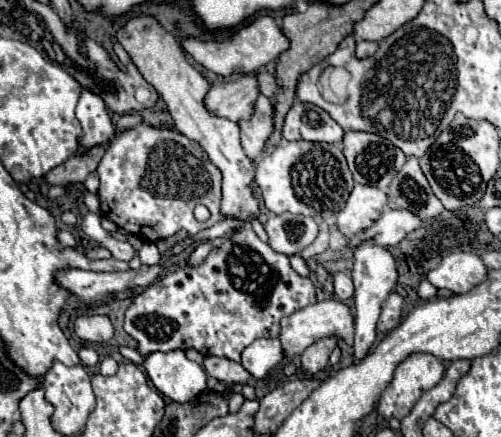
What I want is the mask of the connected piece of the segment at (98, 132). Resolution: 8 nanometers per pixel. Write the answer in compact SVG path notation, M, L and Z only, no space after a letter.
M83 90L79 104L77 104L77 118L83 126L81 138L81 152L89 152L93 146L107 144L113 136L113 124L105 110L105 104L89 90Z

